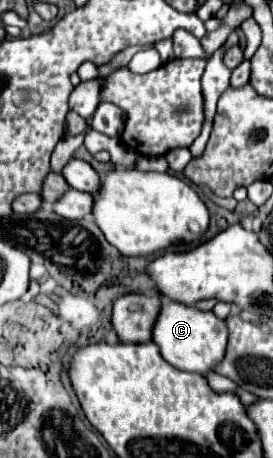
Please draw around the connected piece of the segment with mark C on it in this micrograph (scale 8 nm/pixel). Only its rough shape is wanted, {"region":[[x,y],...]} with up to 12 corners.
{"region":[[162,303],[152,341],[170,365],[208,373],[228,329],[212,311]]}

